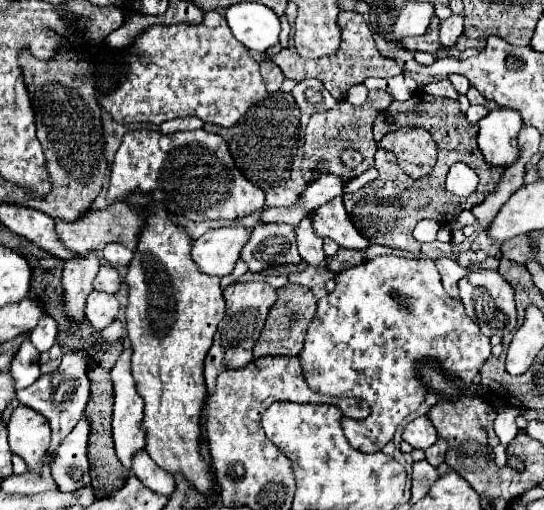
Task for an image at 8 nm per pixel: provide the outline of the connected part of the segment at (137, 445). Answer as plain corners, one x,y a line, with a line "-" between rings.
126,343
126,351
122,351
118,363
114,365
112,371
112,381
114,381
114,417
112,417
112,431
114,431
114,445
116,445
116,455
122,461
122,465
126,469
132,467
132,455
140,449
144,449
146,441
146,433
142,427
142,409
144,409
144,401
136,391
136,383
130,375
130,355
132,355
132,347

